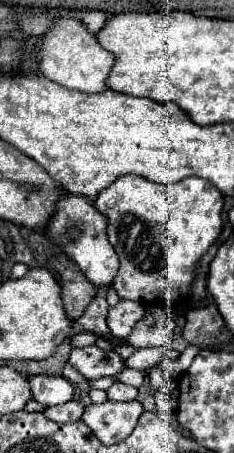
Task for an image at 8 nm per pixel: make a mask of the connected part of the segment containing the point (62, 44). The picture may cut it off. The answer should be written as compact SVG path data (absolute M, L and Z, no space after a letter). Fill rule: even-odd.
M71 17L57 19L55 27L45 33L45 39L41 43L41 73L73 91L79 93L103 93L109 89L107 79L111 75L111 69L115 65L115 55L105 51L105 47L97 41L97 35L87 31L87 27Z

